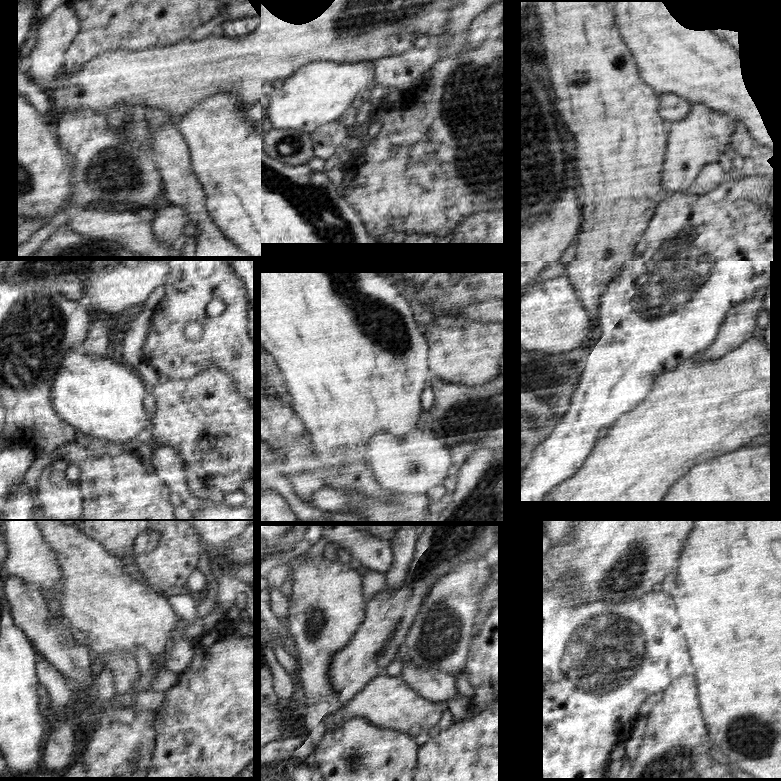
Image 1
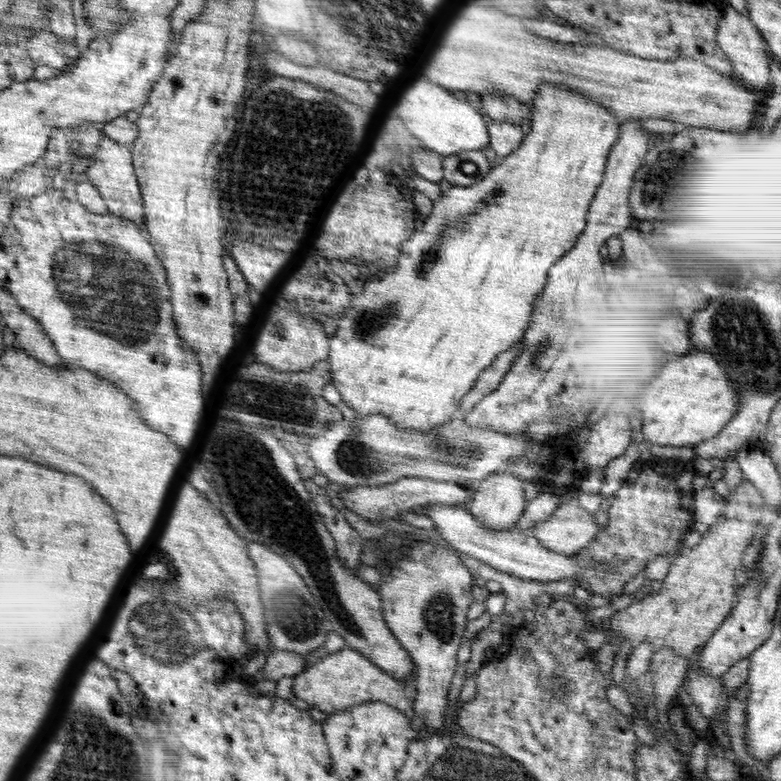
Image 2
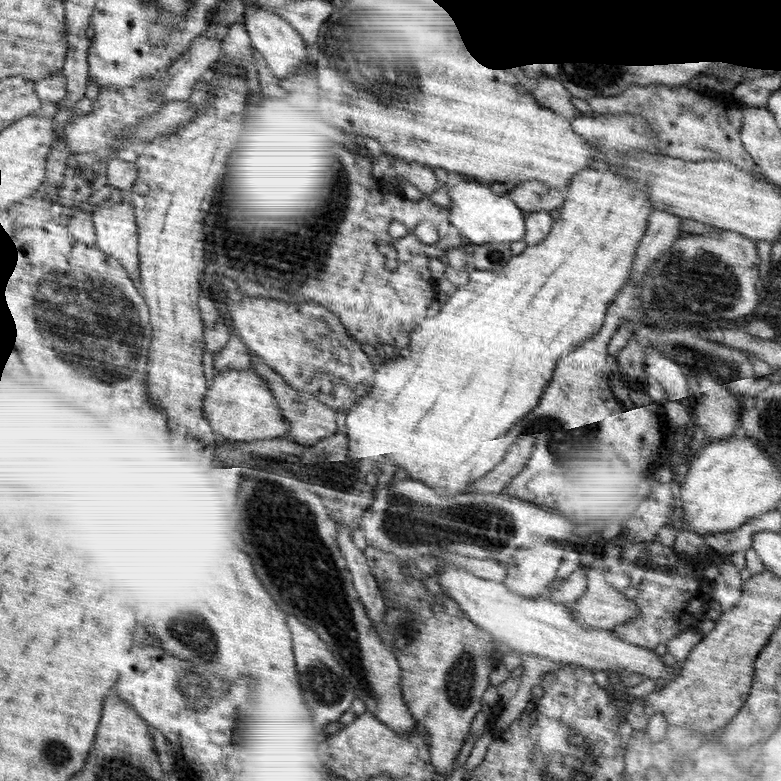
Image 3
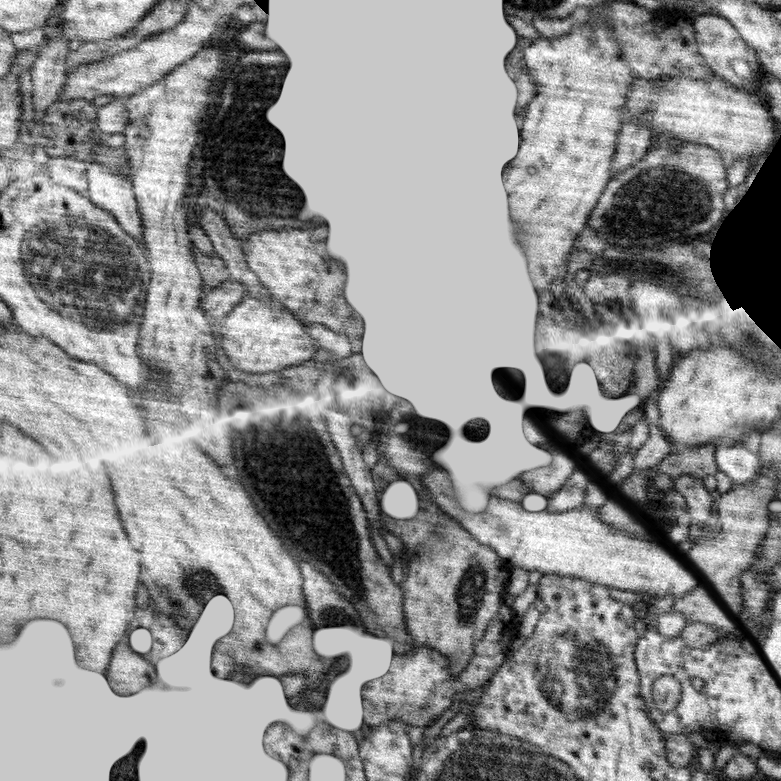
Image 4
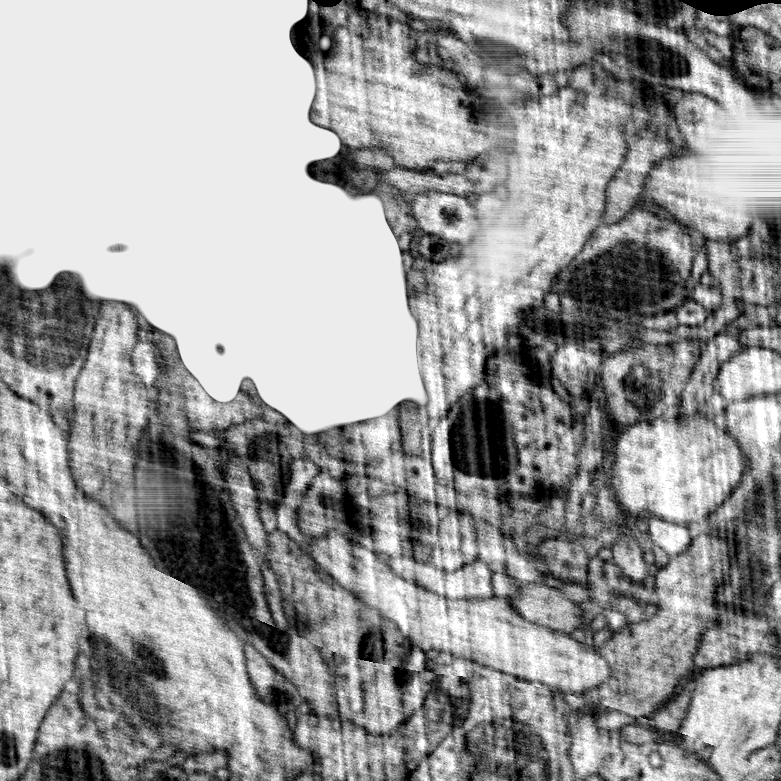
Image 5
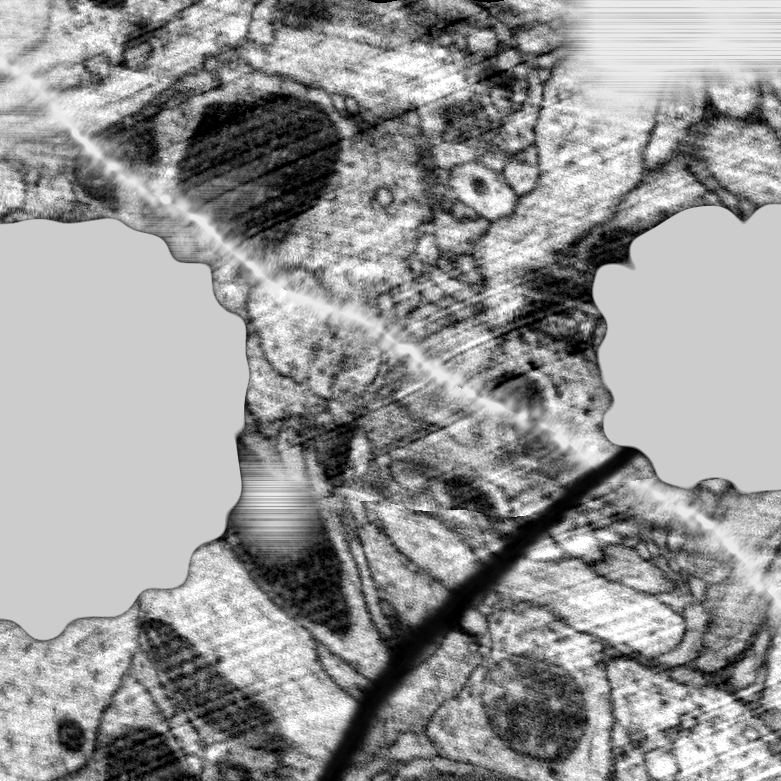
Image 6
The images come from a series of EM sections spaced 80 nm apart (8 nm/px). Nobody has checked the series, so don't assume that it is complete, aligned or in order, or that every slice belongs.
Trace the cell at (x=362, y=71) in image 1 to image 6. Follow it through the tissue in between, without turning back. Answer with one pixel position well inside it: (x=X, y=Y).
(x=486, y=191)

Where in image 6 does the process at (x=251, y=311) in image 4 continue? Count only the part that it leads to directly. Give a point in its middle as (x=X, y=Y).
(x=271, y=396)

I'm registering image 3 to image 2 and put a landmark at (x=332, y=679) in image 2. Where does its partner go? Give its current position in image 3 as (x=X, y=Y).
(x=351, y=746)

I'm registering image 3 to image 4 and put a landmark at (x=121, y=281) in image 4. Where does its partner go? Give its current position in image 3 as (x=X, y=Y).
(x=124, y=335)

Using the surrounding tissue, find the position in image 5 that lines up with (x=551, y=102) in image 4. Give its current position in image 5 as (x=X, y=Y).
(x=535, y=164)

